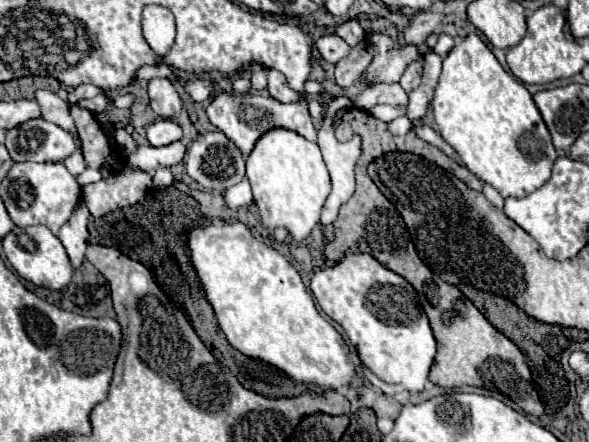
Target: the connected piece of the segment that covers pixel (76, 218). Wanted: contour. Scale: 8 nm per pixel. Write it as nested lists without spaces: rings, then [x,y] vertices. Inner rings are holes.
[[[80,203],[78,209],[72,213],[70,221],[58,233],[62,245],[68,251],[68,257],[70,257],[70,261],[76,269],[82,267],[84,253],[86,253],[86,247],[88,247],[88,241],[86,241],[88,239],[88,229],[86,229],[88,217],[90,217],[88,207],[84,203]]]

